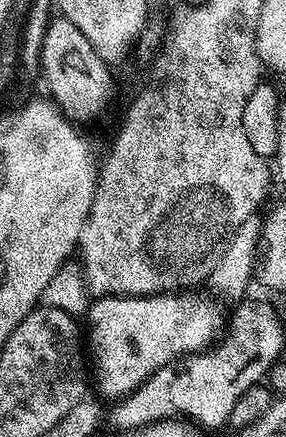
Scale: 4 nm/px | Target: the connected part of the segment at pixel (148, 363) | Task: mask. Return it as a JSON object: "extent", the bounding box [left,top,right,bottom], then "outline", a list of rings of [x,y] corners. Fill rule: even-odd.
{"extent":[85,290,226,400],"outline":[[[183,290],[179,293],[163,293],[161,295],[153,296],[104,296],[94,299],[85,316],[85,321],[89,326],[89,334],[87,333],[87,354],[89,357],[89,370],[95,385],[97,384],[98,390],[105,396],[113,398],[112,400],[120,399],[130,392],[134,392],[150,377],[156,370],[164,368],[165,365],[171,364],[175,360],[184,358],[185,356],[195,355],[198,352],[206,351],[214,343],[222,337],[226,329],[226,317],[221,312],[222,305],[215,301],[212,297],[205,297],[197,294],[193,290]]]}

